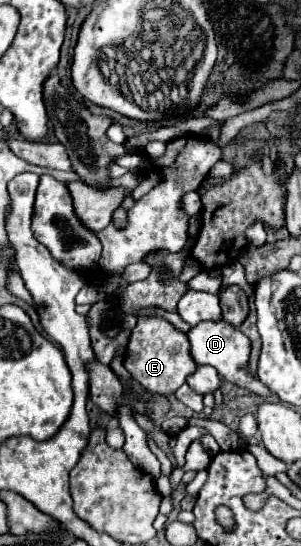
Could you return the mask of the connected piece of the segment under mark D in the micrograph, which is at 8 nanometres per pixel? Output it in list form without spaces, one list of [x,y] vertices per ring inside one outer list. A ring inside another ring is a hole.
[[[216,321],[216,323],[198,323],[196,327],[192,327],[188,331],[188,339],[192,345],[192,357],[198,365],[212,365],[218,369],[220,377],[244,387],[256,395],[268,397],[272,391],[260,381],[256,379],[250,371],[248,371],[248,359],[250,359],[250,339],[236,327],[232,327],[228,321]]]

